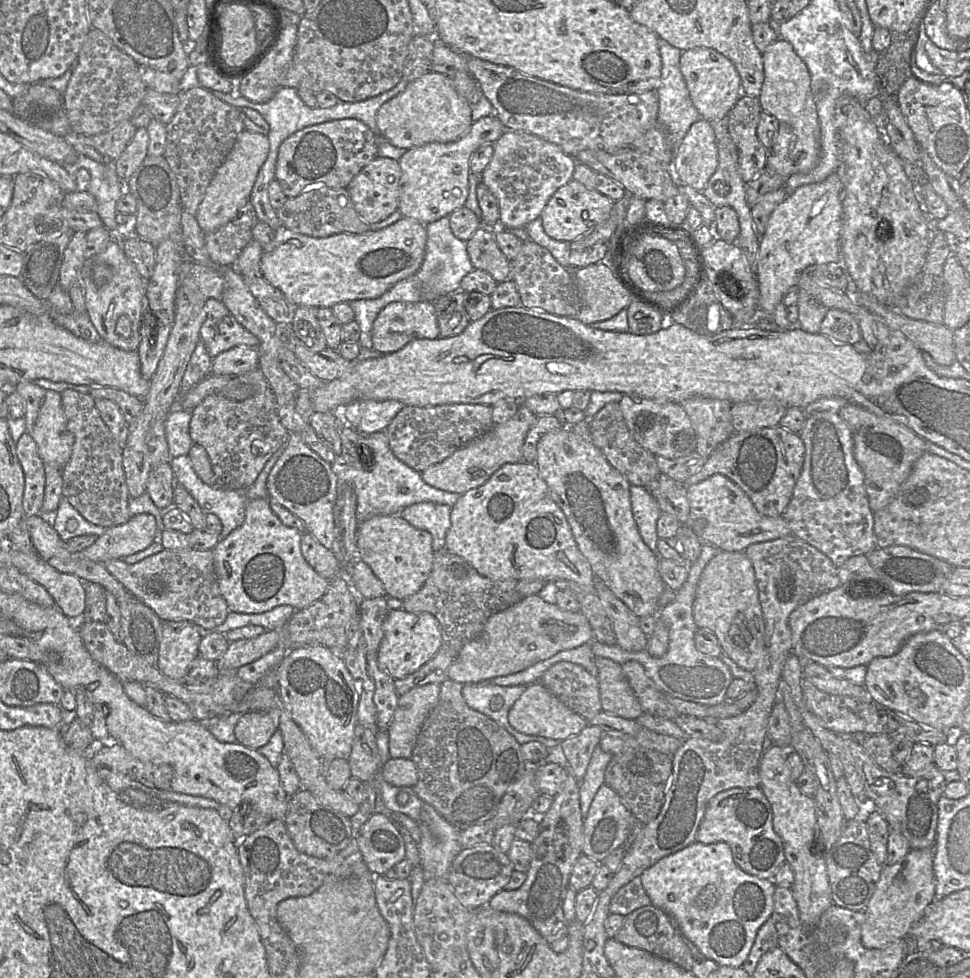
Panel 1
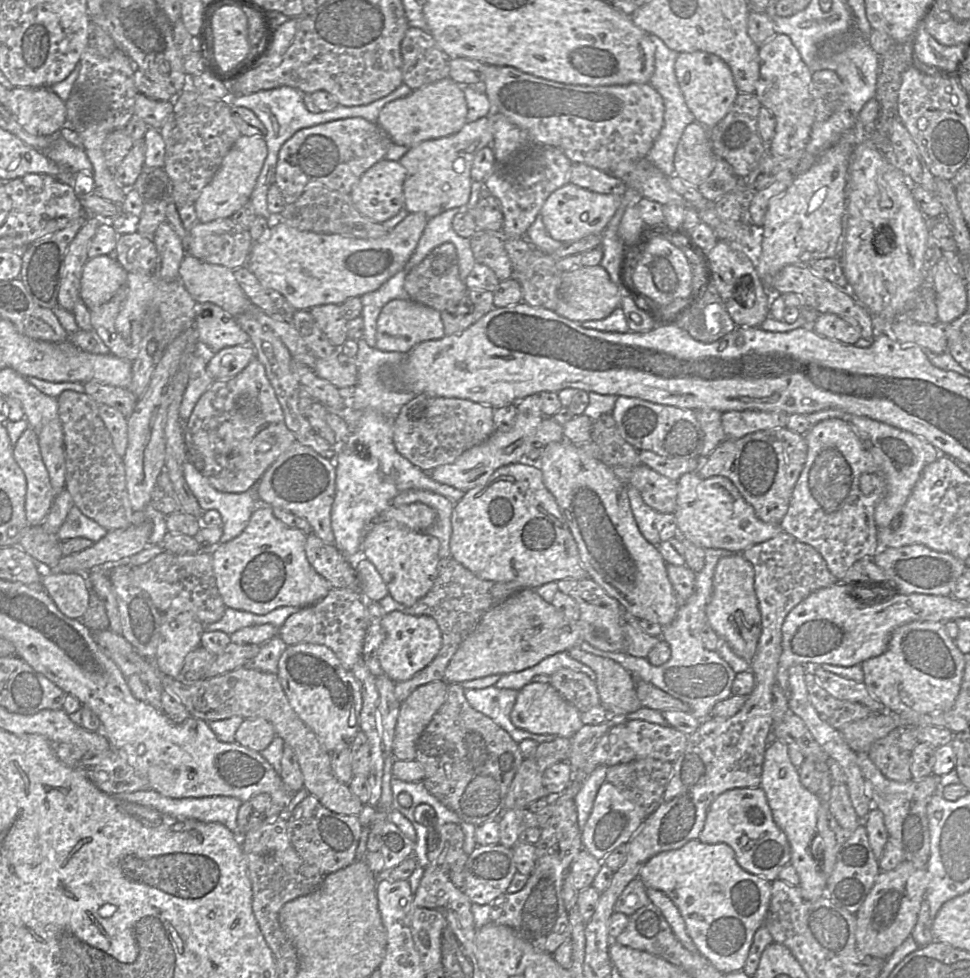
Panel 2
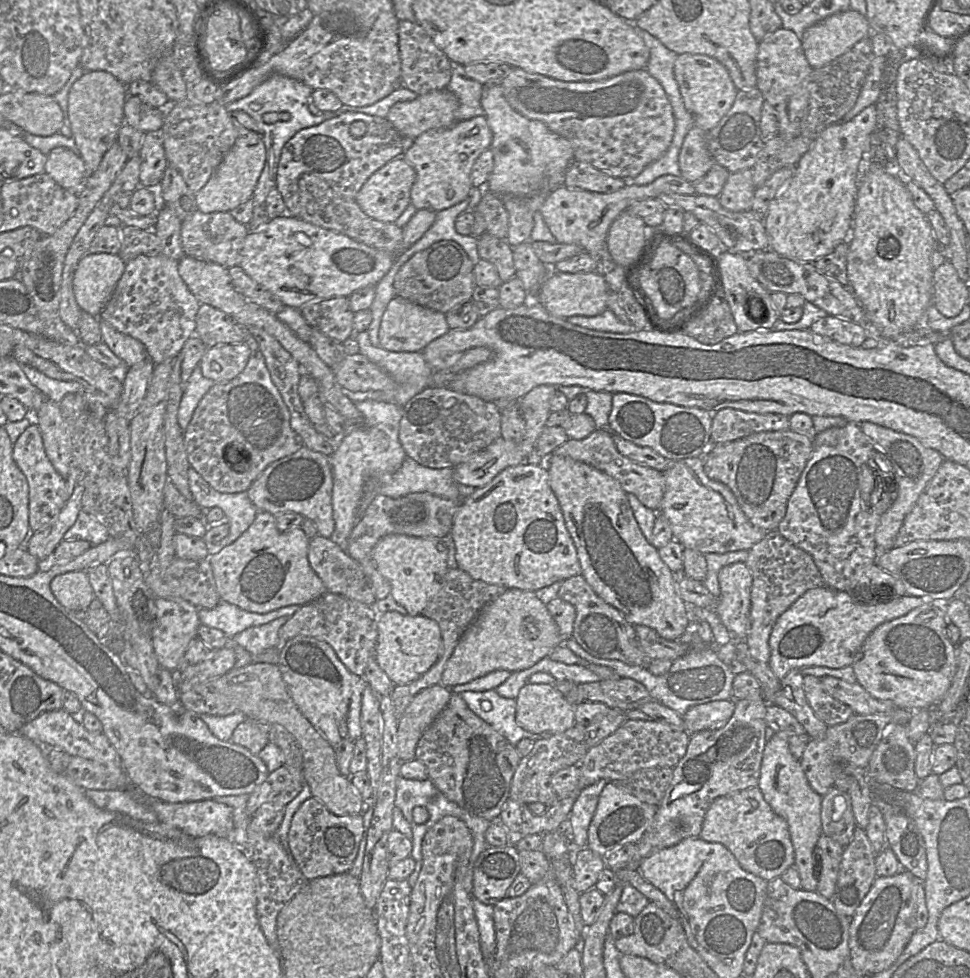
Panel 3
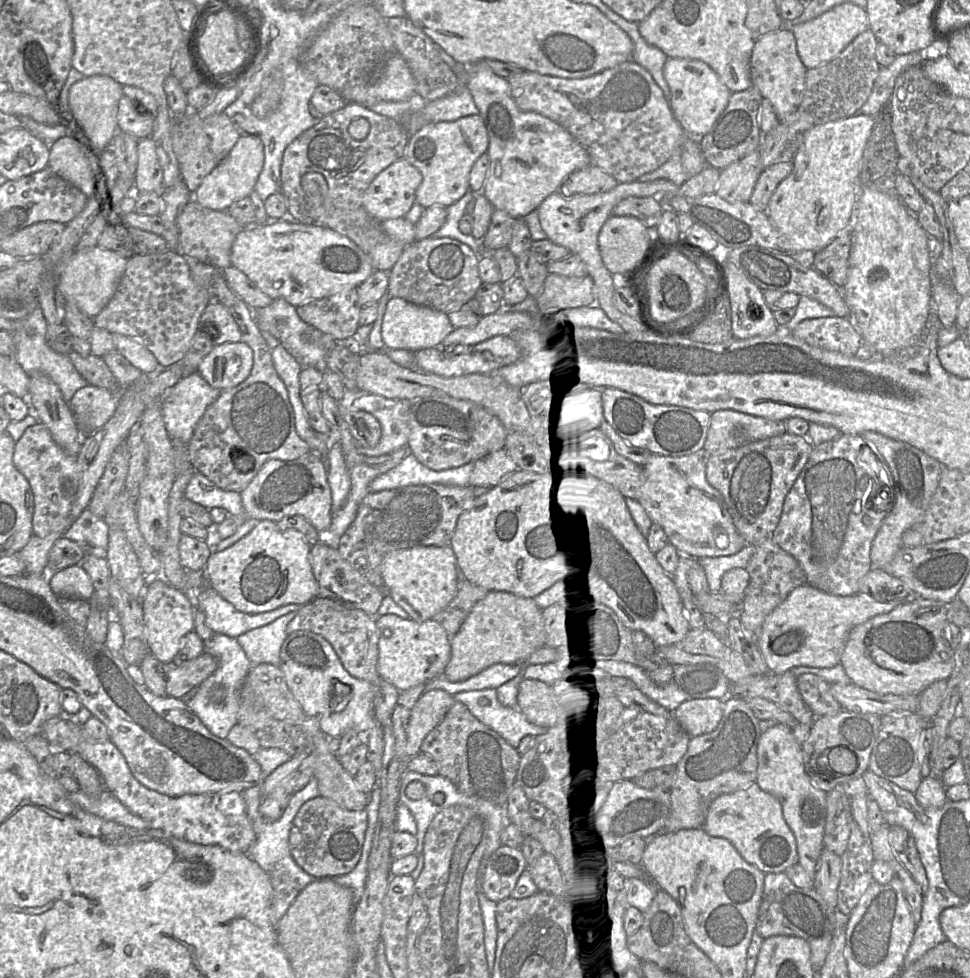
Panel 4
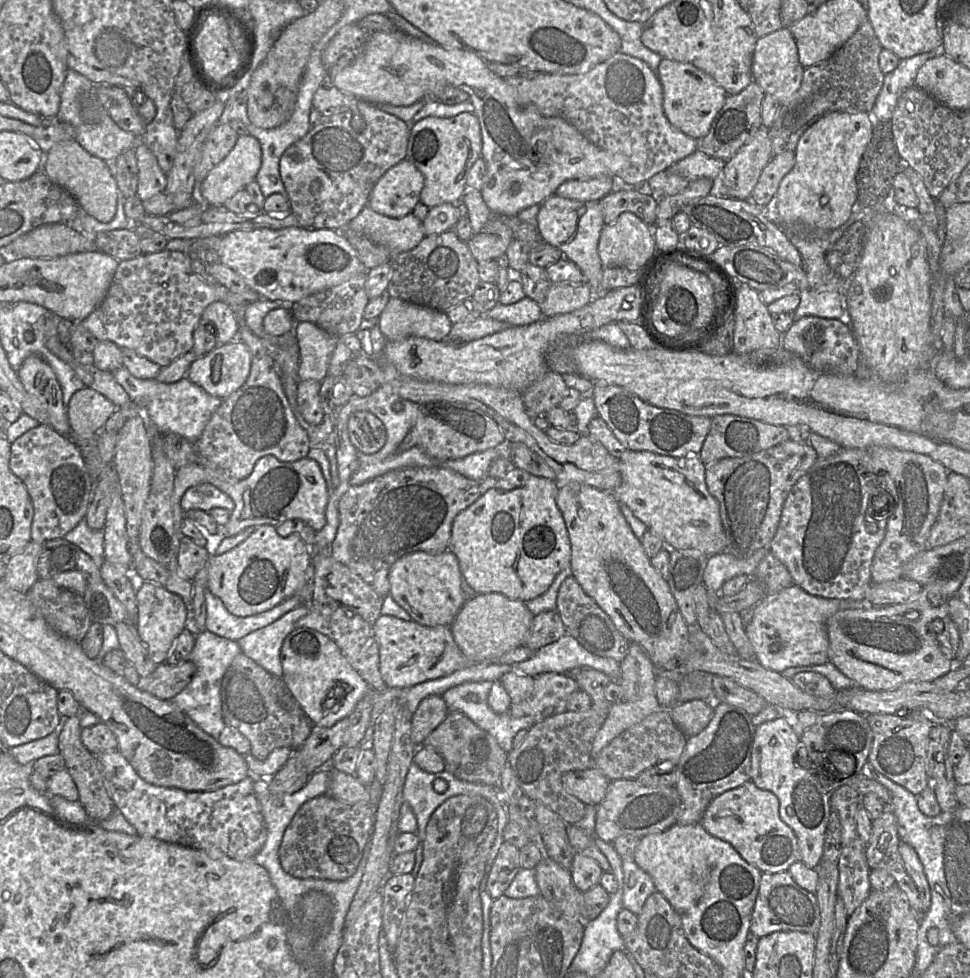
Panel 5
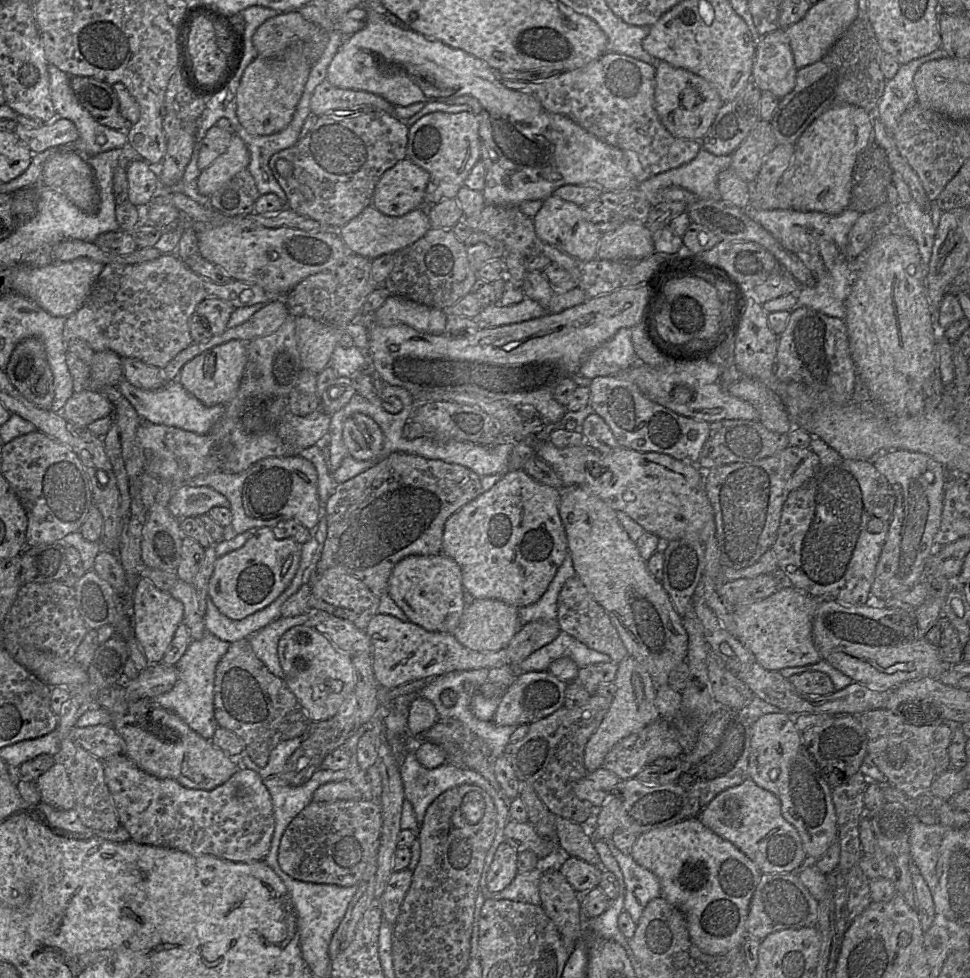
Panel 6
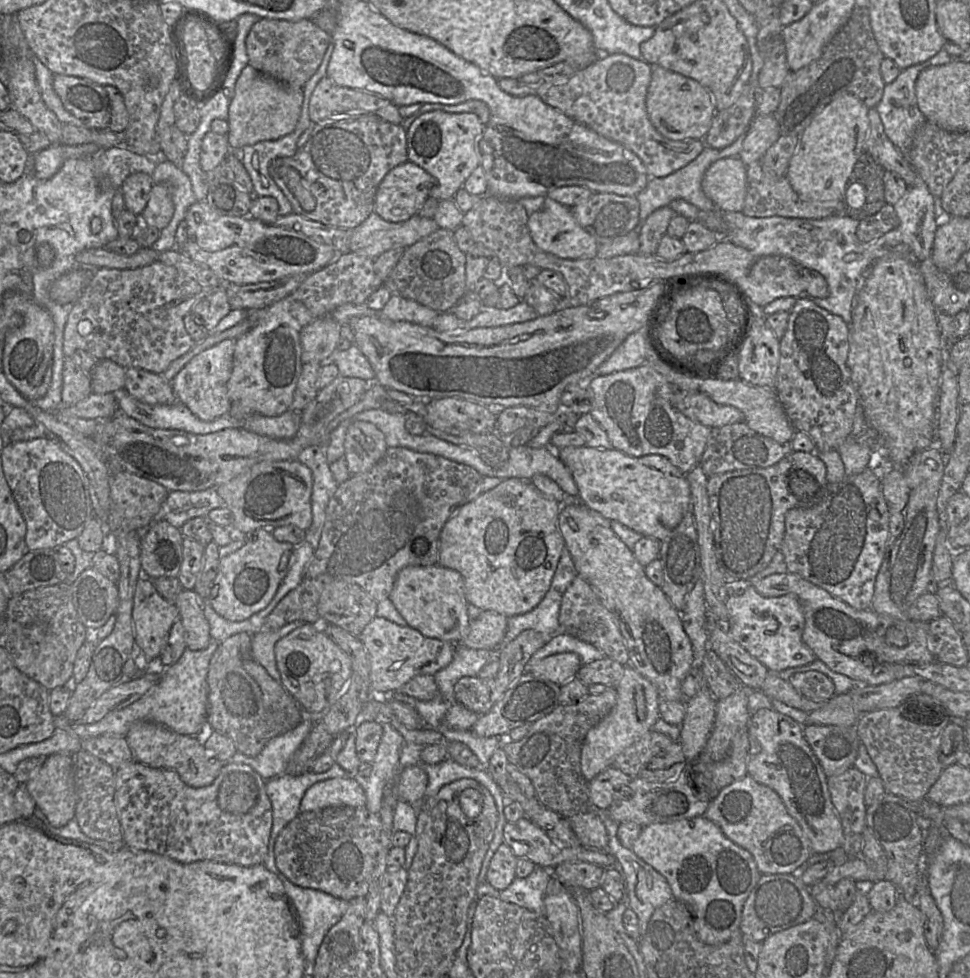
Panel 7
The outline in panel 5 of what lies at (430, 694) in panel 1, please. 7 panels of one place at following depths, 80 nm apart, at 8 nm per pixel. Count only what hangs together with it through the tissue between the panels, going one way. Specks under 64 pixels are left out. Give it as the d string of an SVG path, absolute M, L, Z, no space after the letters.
M432 694L420 701L411 719L411 738L417 747L445 719L448 711L442 695Z

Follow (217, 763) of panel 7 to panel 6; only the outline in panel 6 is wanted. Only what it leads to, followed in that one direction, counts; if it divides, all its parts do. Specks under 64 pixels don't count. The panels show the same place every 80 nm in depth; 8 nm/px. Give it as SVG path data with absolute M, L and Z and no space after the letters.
M122 685L101 689L93 707L101 707L112 715L112 726L125 743L125 754L143 771L157 778L171 778L186 788L211 790L226 782L238 769L237 758L229 756L192 730L178 715L161 707L151 699L128 700Z

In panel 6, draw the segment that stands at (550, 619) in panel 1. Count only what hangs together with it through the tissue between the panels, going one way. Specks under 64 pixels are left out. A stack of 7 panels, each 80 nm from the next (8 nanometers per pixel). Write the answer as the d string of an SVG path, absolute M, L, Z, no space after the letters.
M466 594L466 606L453 635L462 646L475 652L495 652L505 649L522 627L518 619L518 609L499 600L472 599Z

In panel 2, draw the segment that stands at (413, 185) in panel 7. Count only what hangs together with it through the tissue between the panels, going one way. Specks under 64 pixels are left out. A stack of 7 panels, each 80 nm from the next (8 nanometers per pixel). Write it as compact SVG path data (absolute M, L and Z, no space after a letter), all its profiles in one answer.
M382 159L365 171L350 196L356 210L365 218L383 223L404 208L405 168L399 161Z

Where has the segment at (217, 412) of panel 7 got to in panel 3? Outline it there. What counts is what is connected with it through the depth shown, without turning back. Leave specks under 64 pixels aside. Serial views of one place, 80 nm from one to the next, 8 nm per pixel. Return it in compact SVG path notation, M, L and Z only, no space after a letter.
M245 342L220 344L206 350L199 366L206 378L216 383L228 382L245 369L250 354Z

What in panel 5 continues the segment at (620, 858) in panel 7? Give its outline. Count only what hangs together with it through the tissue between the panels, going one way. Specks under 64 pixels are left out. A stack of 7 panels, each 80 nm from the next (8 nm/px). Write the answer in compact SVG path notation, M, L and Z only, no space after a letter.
M622 859L624 873L623 908L639 915L648 897L656 892L649 874L641 869L634 859Z

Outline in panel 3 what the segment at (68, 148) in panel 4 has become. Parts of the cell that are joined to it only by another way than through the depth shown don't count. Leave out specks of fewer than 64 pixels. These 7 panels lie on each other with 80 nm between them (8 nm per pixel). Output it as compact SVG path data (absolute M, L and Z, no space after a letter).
M65 147L54 148L46 155L46 172L59 186L77 195L77 189L86 186L87 171L78 154Z

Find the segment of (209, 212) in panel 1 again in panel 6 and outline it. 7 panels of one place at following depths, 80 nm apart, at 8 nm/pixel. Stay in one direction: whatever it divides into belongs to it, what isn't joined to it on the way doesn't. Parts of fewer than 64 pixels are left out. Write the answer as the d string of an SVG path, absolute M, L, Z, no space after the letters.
M233 134L226 152L202 171L199 180L200 191L211 196L221 186L234 179L237 173L246 169L249 162L250 154L244 140Z

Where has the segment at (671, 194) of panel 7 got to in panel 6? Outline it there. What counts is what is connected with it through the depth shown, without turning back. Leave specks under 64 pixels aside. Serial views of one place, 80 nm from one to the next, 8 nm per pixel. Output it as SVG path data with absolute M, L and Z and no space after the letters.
M701 148L688 163L659 173L638 187L652 207L662 201L661 191L671 186L681 187L699 199L720 200L718 175L729 168L730 163L731 155L715 156Z

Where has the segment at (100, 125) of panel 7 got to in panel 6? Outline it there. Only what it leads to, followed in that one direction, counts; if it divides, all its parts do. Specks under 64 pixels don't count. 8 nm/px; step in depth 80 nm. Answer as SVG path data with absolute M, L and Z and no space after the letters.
M72 76L70 85L79 103L97 122L118 131L130 128L120 112L117 94L111 85L84 76Z

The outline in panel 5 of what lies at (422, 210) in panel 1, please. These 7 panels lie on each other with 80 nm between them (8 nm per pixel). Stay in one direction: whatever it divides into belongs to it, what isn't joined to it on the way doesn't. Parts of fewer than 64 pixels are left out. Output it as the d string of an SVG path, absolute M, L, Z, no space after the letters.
M462 112L450 118L426 117L410 124L406 158L425 177L420 202L428 208L443 203L460 203L469 170L481 157L481 151L480 122L473 112Z

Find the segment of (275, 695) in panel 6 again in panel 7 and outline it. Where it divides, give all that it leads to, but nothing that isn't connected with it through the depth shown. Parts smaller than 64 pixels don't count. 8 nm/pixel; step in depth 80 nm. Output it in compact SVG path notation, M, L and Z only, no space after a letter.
M247 632L234 634L219 643L214 652L207 675L209 686L207 700L207 724L213 730L230 738L237 751L249 756L257 756L273 737L294 729L303 719L304 711L297 701L286 691L280 681L274 680L252 655L251 636Z

